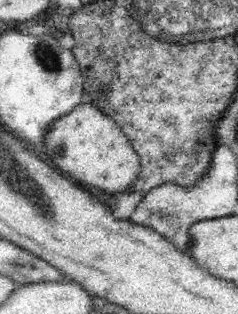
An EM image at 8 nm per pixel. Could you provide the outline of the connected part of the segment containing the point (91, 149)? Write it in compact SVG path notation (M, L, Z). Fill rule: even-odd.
M88 100L50 125L46 148L45 154L53 160L57 170L69 174L81 184L101 188L109 194L117 195L129 190L140 171L139 155L118 122Z

